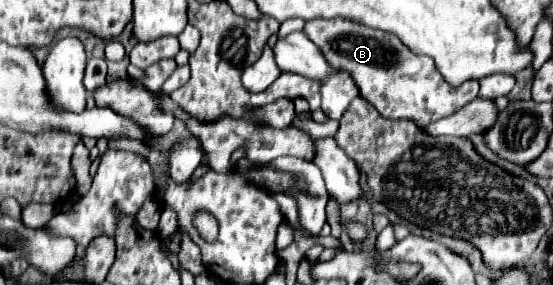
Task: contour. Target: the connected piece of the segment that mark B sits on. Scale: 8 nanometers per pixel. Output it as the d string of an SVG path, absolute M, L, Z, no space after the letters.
M313 19L305 23L303 31L319 47L333 69L353 75L361 95L371 101L383 117L413 119L419 127L427 127L441 117L453 115L453 111L459 111L479 95L479 81L465 81L457 87L449 85L435 69L433 59L427 55L415 55L395 35L389 37L389 33L363 27L349 19Z

